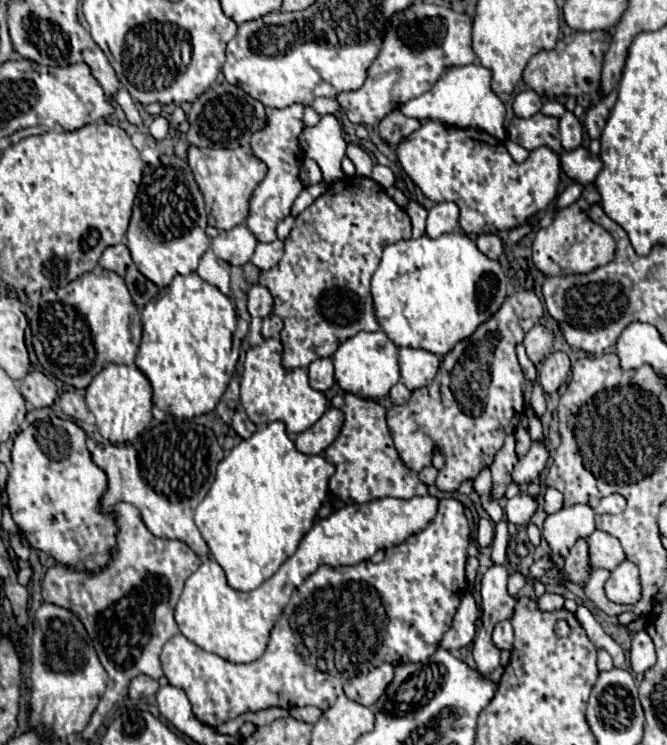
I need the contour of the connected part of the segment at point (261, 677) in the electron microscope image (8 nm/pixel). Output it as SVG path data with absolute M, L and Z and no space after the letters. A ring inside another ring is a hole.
M444 498L444 500L440 500L440 504L438 504L438 514L434 516L434 520L430 520L424 530L412 534L406 542L388 548L388 550L386 550L386 558L384 558L382 562L374 564L374 562L370 562L370 560L364 560L364 562L360 562L360 564L356 564L356 566L340 566L340 568L320 566L314 574L310 574L310 576L304 580L304 584L296 590L296 596L292 596L292 600L290 600L290 604L284 608L280 620L278 620L276 626L272 628L272 636L270 636L268 648L266 648L266 652L264 652L262 658L258 658L258 660L254 660L254 662L250 662L250 664L232 664L232 662L222 660L220 656L212 654L212 652L202 650L200 646L196 646L194 642L190 642L190 640L184 638L182 634L176 634L172 640L168 640L168 644L162 648L162 654L160 654L160 662L162 662L164 676L168 678L168 682L170 682L172 686L176 686L176 688L180 688L180 690L186 692L186 696L188 696L188 700L190 700L190 704L192 704L194 716L196 716L202 724L212 726L212 728L216 728L216 726L220 726L220 724L224 724L224 722L228 722L228 720L232 720L232 718L236 718L236 716L240 716L240 714L244 714L244 712L258 712L258 710L266 710L266 708L274 708L274 706L278 706L278 708L288 708L288 710L290 710L290 708L296 708L296 706L316 706L316 708L320 708L320 710L328 710L328 708L334 704L336 696L338 696L336 692L338 692L338 690L344 686L344 682L348 682L350 678L368 674L370 668L376 668L376 666L380 666L380 664L384 664L384 662L390 662L390 664L424 662L424 660L428 660L428 658L436 652L436 648L438 648L438 644L440 644L444 632L446 632L446 630L450 628L450 624L452 624L452 616L454 616L454 612L456 612L456 608L458 608L458 604L460 604L460 598L462 598L462 594L466 592L464 566L466 566L466 548L468 548L468 542L470 542L470 526L468 526L468 520L466 520L466 516L464 516L462 504L460 504L458 500L454 500L454 498Z

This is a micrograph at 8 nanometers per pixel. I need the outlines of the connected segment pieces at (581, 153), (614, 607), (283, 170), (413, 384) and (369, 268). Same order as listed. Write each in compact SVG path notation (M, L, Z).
M576 148L576 152L564 152L560 156L562 170L576 180L578 184L590 184L596 180L598 172L602 170L602 162L598 156L592 156L586 148Z
M603 569L603 579L590 579L588 584L584 587L586 596L608 616L618 616L622 612L628 612L630 606L622 606L622 604L612 604L606 597L604 591L604 583L607 580L607 570Z
M292 104L288 108L276 110L276 108L266 108L266 116L268 122L262 130L258 130L256 134L252 134L250 146L252 146L252 154L256 158L260 158L266 166L268 172L262 180L262 184L256 186L256 194L252 194L250 200L250 214L246 218L246 226L250 228L250 232L258 238L258 242L272 242L276 240L276 222L272 222L266 214L264 214L264 206L270 198L280 198L280 208L284 212L284 216L290 216L290 208L294 204L294 200L298 198L298 194L304 190L302 182L300 182L300 166L304 160L302 148L298 144L298 136L304 130L304 104Z
M400 348L398 360L400 360L400 380L408 390L428 386L440 368L440 358L436 354L416 348Z
M346 176L330 184L316 202L312 202L302 214L288 238L284 240L286 252L276 268L260 274L260 284L274 296L274 314L284 320L280 340L284 344L284 368L306 368L316 358L332 356L342 342L356 336L360 330L376 332L380 324L374 312L374 300L370 292L370 280L380 264L384 246L412 238L412 224L406 214L378 182L364 176Z

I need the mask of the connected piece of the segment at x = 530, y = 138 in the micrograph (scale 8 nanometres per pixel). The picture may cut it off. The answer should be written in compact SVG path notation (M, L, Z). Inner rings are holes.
M542 112L534 114L532 118L514 118L508 126L508 138L526 150L534 150L540 146L552 148L556 154L562 154L560 146L560 120L552 116L544 116Z

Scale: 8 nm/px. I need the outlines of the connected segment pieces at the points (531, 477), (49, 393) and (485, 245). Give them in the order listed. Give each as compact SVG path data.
M544 440L532 442L532 448L526 456L518 460L518 464L512 470L512 480L520 486L526 486L528 482L538 482L540 472L544 470L548 460L548 448Z
M32 370L24 380L20 380L18 388L20 388L24 400L36 408L52 406L56 396L58 396L56 384L38 370Z
M480 234L476 238L476 244L478 244L480 252L484 252L492 260L498 260L498 256L504 252L504 246L502 246L502 240L498 234Z

